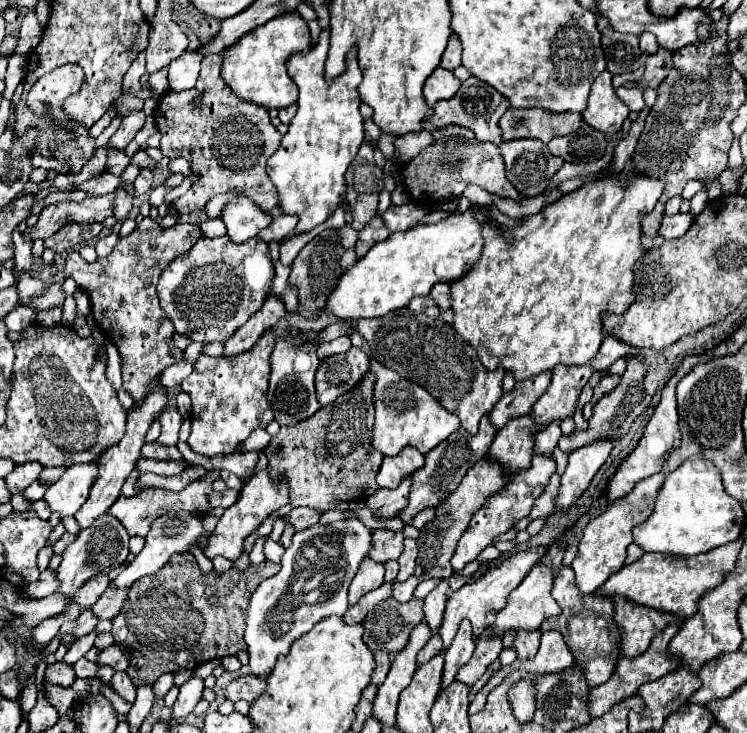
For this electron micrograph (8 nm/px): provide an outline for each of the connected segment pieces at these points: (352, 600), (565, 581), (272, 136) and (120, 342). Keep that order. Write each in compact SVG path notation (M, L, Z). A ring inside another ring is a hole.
M369 556L363 558L361 566L359 566L359 572L355 574L351 586L349 586L349 604L357 604L359 598L373 590L373 588L379 588L383 584L383 564L371 560Z
M561 566L559 576L553 582L551 594L561 606L561 614L547 618L539 630L541 632L557 630L563 634L563 638L571 638L573 658L577 666L583 670L583 676L591 688L607 682L611 678L611 672L615 670L615 660L619 658L619 652L615 652L615 640L619 640L619 636L615 636L615 626L611 624L613 600L597 596L597 594L583 596L575 588L575 576L571 566Z
M207 54L201 60L201 72L199 72L195 88L183 90L183 92L171 92L171 90L165 92L159 98L159 104L157 104L157 110L155 110L155 122L157 122L159 132L163 134L161 146L159 146L163 156L167 156L167 158L175 158L175 156L187 158L189 164L191 164L191 172L201 176L195 186L191 186L181 198L175 200L175 208L179 212L197 210L197 208L203 208L207 204L207 200L213 198L215 194L227 192L227 190L233 190L233 188L241 188L245 192L245 196L251 196L251 200L255 200L263 210L269 212L273 206L279 204L279 194L277 194L277 188L271 182L271 178L267 178L265 164L277 152L277 148L281 144L281 134L271 124L267 108L257 106L253 102L239 100L231 92L231 88L221 78L221 62L223 62L221 54ZM187 94L201 94L203 96L201 106L191 108Z
M145 216L129 236L119 238L109 256L99 258L93 264L85 264L79 252L67 254L63 274L65 278L73 278L77 288L89 294L95 324L109 342L117 346L121 356L123 388L135 402L143 398L149 382L157 378L157 372L163 372L167 366L183 358L183 352L173 342L175 328L159 306L155 284L167 264L171 264L177 256L187 254L201 236L199 226L195 224L175 224L171 228L163 228L157 222L153 224L151 216Z

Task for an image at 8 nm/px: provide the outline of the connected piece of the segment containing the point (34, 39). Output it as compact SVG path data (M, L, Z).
M29 10L27 16L23 18L23 24L21 24L15 54L31 54L37 48L37 44L41 42L41 36L43 36L43 26L37 22L35 10Z

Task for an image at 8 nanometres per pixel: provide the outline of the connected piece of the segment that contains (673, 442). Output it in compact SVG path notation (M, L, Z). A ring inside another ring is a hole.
M721 344L721 346L715 348L715 350L711 350L711 352L699 354L699 356L687 356L687 358L681 362L679 370L675 372L675 376L669 378L669 382L665 384L665 388L663 388L663 392L661 392L659 404L657 404L657 408L655 408L651 420L649 420L647 426L645 426L643 438L639 440L637 448L623 460L623 464L619 466L619 470L615 472L615 476L611 478L611 482L609 482L609 486L607 486L607 494L605 494L605 496L607 496L609 502L615 502L615 500L619 500L621 496L629 494L629 492L633 490L633 486L635 486L639 480L643 480L643 478L647 478L647 476L657 474L657 472L663 470L663 464L665 464L665 460L667 460L667 452L673 450L673 448L677 448L677 446L681 444L681 434L679 434L679 426L677 426L677 418L679 418L679 416L677 416L677 398L675 398L677 380L683 378L695 364L707 362L707 360L711 360L713 356L723 356L723 354L727 354L727 346L725 346L725 344ZM721 346L723 346L725 350L721 350Z

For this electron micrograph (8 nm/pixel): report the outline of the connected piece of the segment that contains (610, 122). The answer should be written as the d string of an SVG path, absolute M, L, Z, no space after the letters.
M607 70L595 78L589 92L589 106L583 110L581 116L585 124L603 134L617 132L629 116L629 108L615 94L611 74Z

